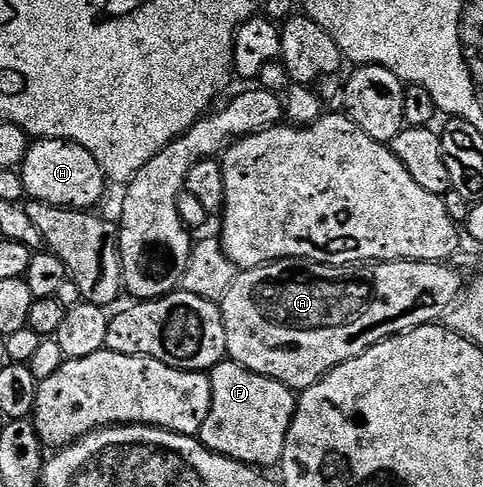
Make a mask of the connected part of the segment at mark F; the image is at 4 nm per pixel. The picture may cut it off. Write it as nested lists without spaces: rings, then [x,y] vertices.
[[[223,360],[211,370],[208,370],[209,378],[211,379],[211,411],[207,411],[207,419],[203,422],[203,427],[199,434],[199,440],[202,445],[208,447],[213,453],[218,453],[221,457],[230,457],[232,461],[242,461],[244,465],[254,467],[265,467],[261,465],[280,466],[281,456],[283,455],[283,447],[287,443],[287,431],[293,422],[293,416],[297,410],[297,397],[294,390],[287,388],[283,383],[279,383],[275,379],[267,379],[263,375],[255,375],[255,371],[247,371],[247,367],[243,367],[239,363],[231,360]]]

